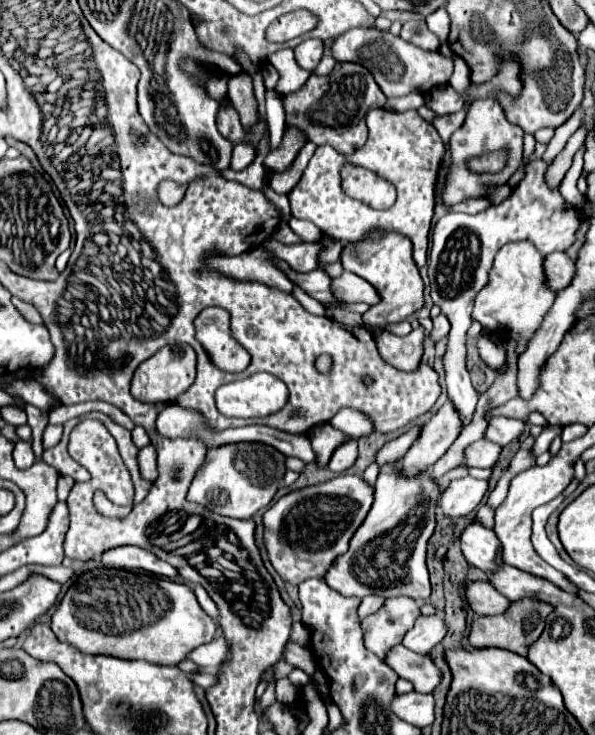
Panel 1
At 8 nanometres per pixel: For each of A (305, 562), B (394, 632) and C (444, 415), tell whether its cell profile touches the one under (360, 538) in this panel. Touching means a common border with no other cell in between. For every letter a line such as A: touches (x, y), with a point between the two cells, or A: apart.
A: touches (354, 533)
B: touches (404, 596)
C: touches (408, 475)

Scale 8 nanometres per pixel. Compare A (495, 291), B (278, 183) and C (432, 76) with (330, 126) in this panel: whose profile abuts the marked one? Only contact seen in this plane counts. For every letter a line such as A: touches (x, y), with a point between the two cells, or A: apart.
A: apart
B: touches (313, 142)
C: touches (369, 71)

